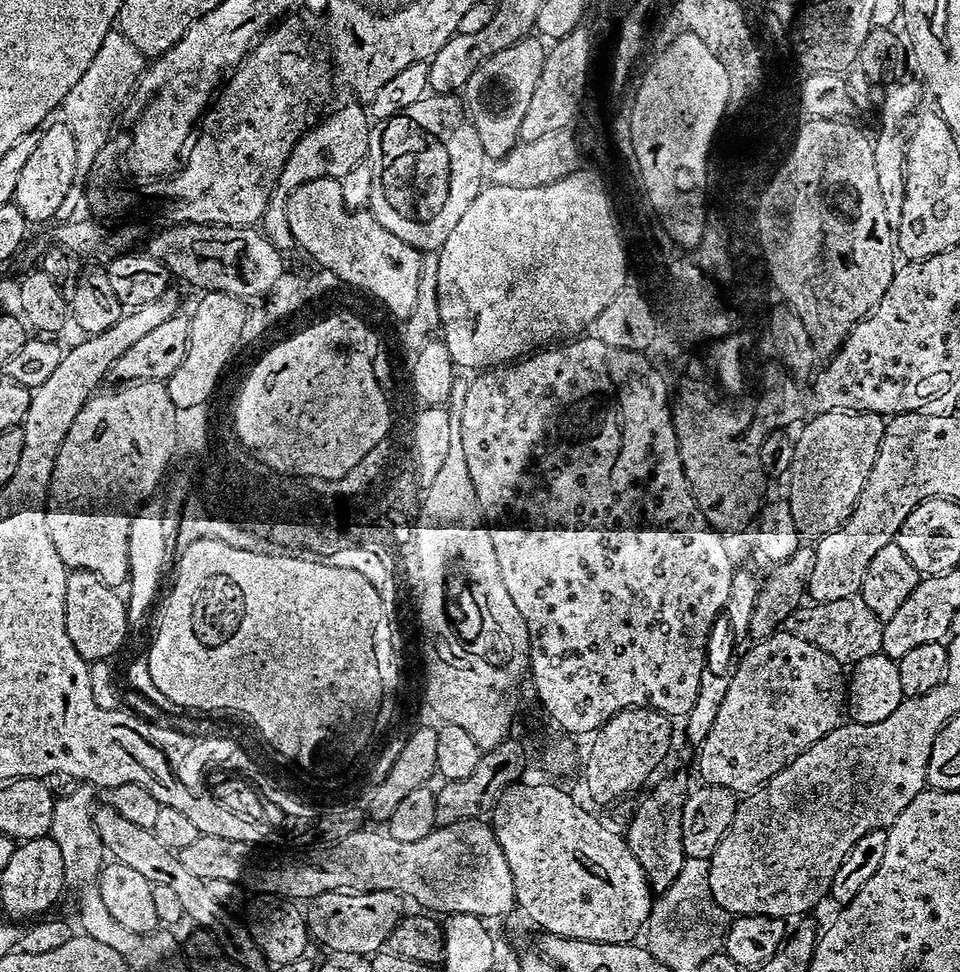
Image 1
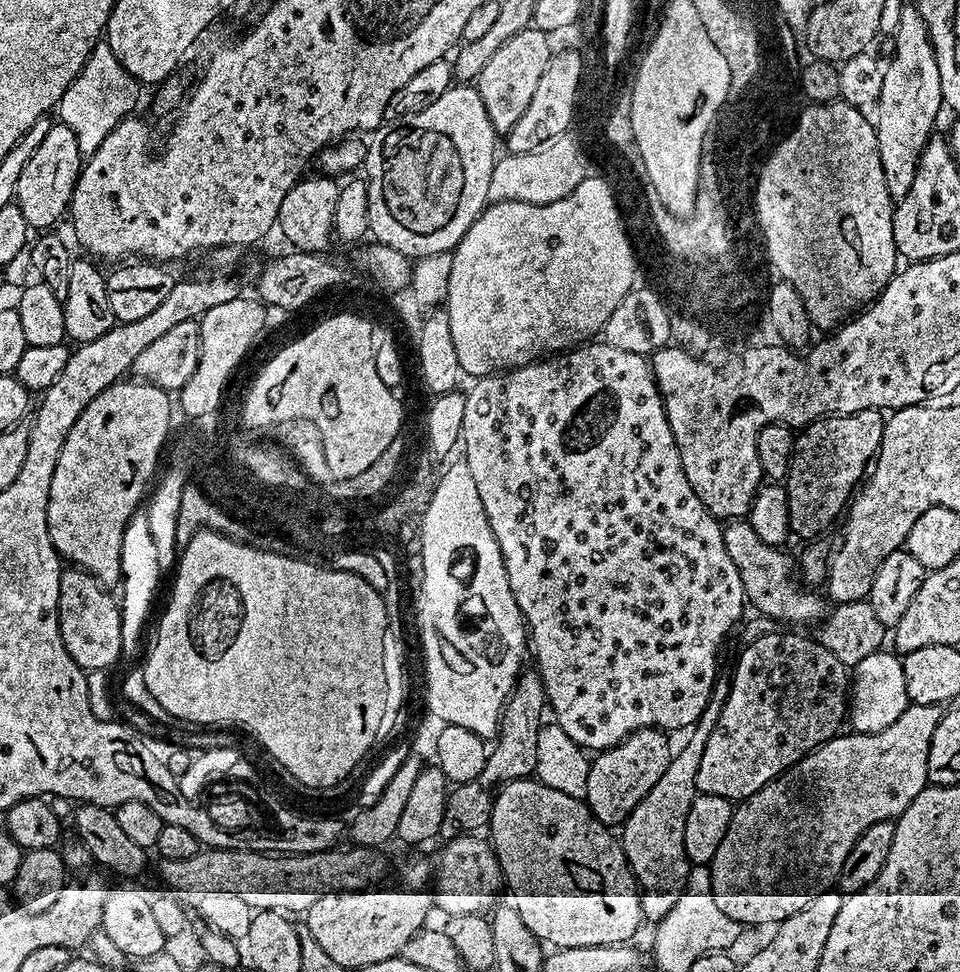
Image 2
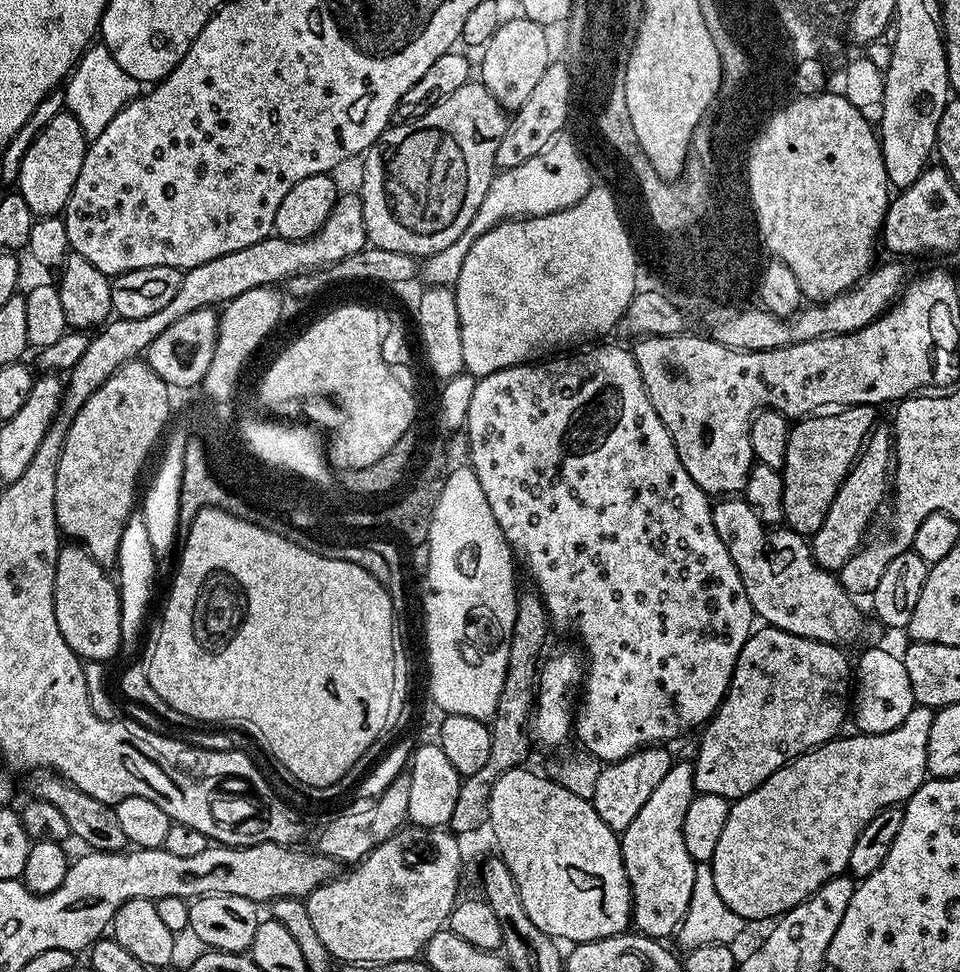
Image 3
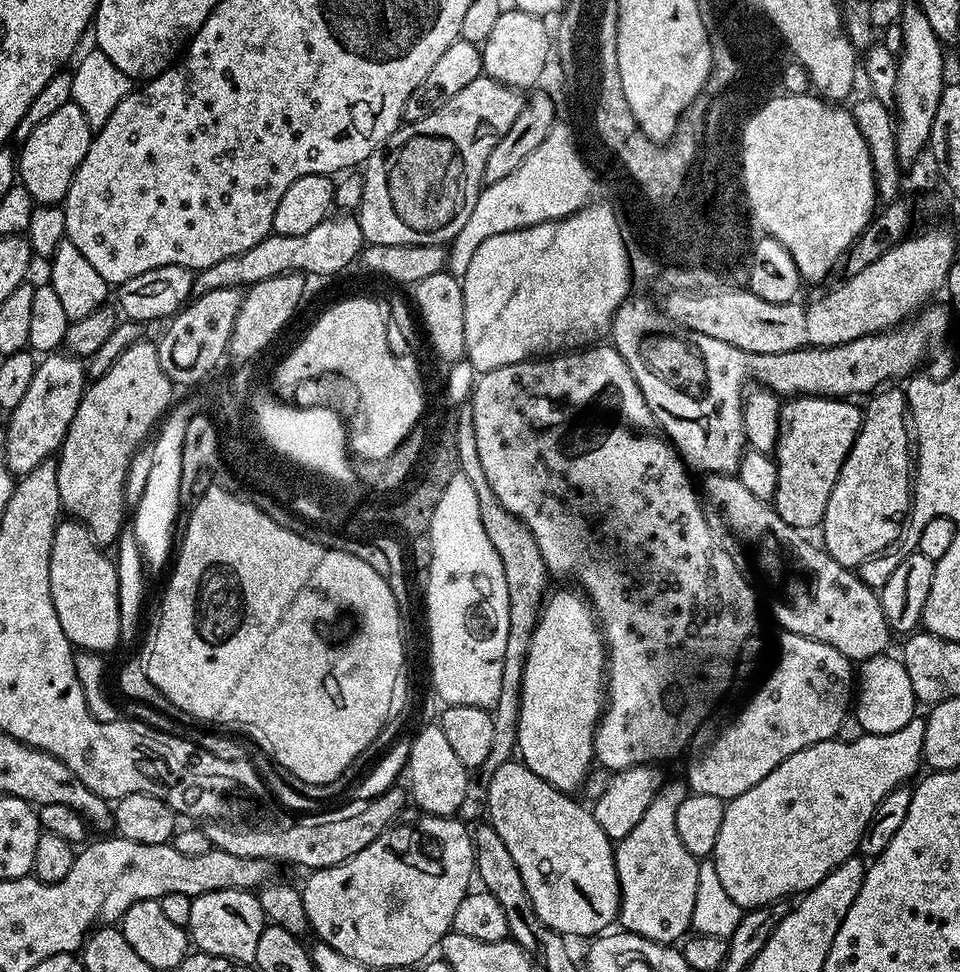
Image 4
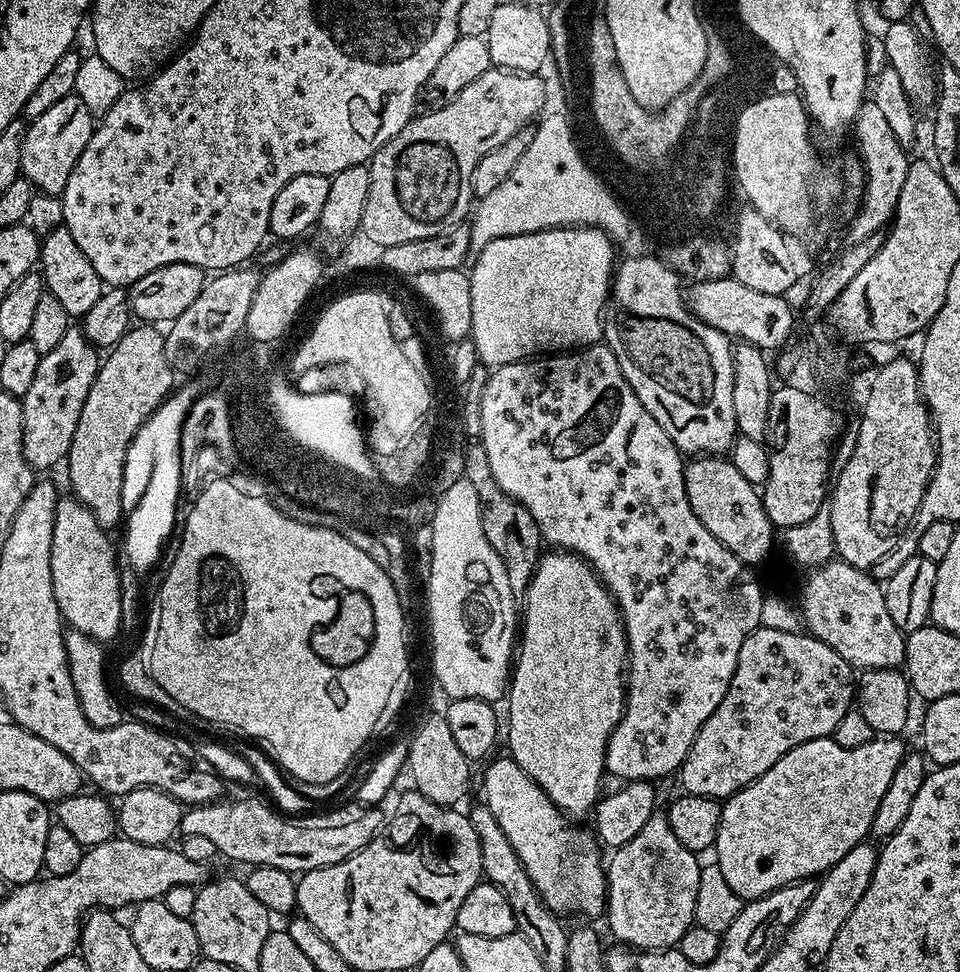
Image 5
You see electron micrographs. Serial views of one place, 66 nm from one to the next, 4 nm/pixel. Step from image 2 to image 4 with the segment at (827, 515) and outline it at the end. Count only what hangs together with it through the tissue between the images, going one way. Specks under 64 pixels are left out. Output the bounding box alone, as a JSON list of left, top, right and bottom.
[774,396,864,530]

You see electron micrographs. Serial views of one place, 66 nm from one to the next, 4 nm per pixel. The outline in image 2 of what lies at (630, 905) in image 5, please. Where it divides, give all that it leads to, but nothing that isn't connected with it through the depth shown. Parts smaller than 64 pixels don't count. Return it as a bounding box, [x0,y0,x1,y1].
[622,674,732,922]

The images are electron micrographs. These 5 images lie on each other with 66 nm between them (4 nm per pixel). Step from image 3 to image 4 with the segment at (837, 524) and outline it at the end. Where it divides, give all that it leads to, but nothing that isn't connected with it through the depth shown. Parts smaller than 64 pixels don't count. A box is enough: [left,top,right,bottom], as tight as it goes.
[822,386,914,570]

